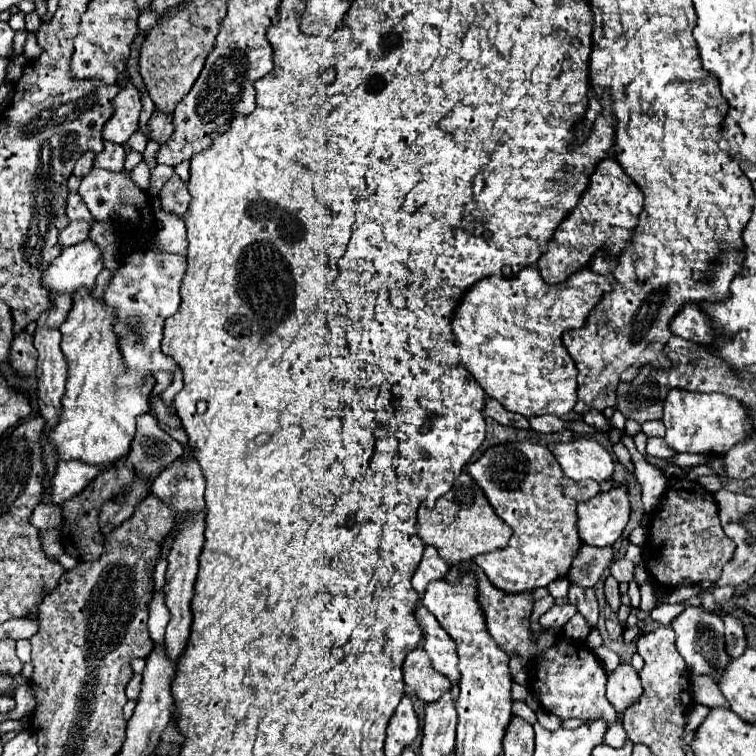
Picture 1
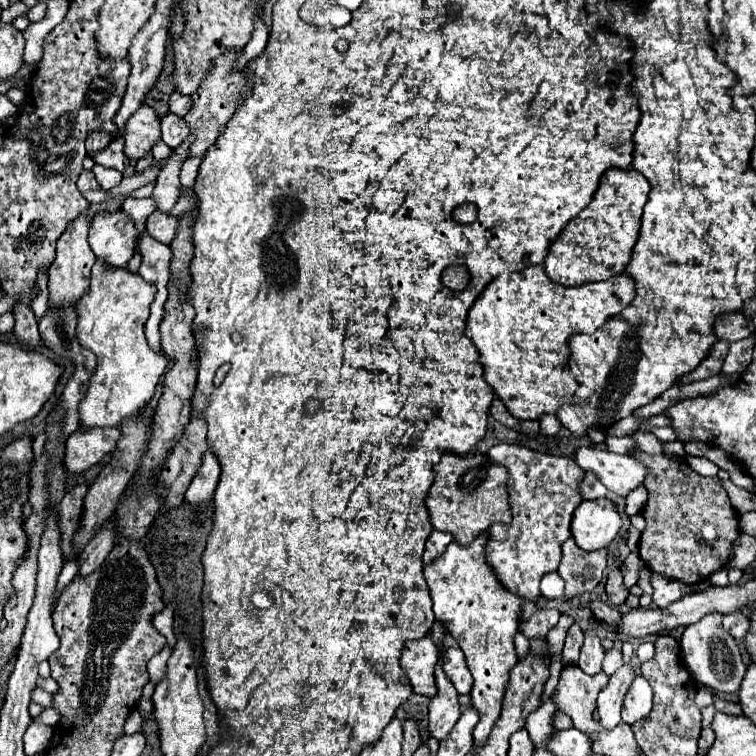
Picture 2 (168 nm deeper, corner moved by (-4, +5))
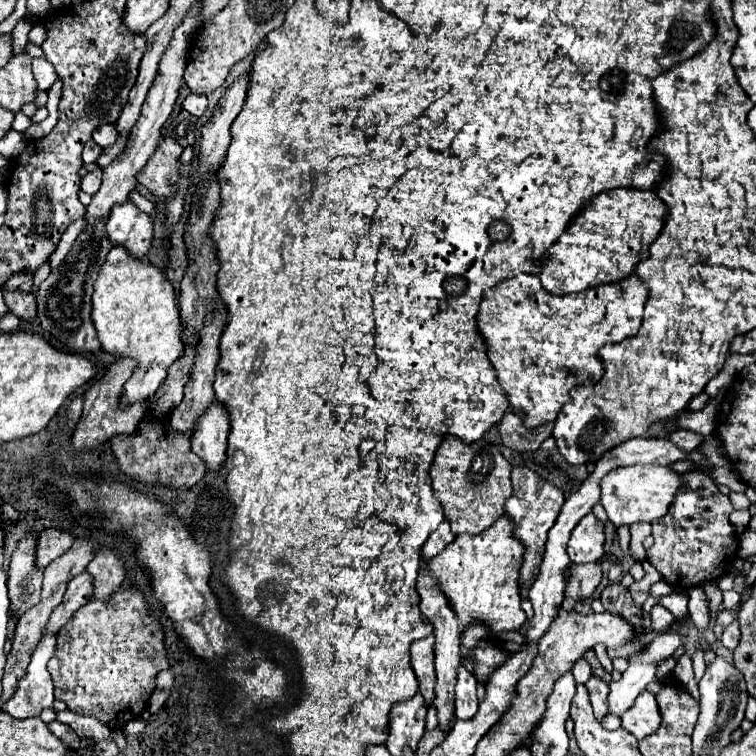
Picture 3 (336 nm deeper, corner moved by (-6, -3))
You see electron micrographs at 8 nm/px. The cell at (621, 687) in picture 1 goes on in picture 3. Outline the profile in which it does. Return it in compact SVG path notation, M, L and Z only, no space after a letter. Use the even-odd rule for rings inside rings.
M642 691L636 697L634 705L626 713L622 713L622 727L630 731L636 739L656 733L660 725L662 725L662 715L656 697L650 691Z

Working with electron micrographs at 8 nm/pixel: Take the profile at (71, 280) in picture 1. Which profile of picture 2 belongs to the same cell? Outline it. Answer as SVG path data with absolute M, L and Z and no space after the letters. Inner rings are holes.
M124 211L110 217L94 217L90 223L88 243L98 261L108 269L124 267L136 249L136 229Z

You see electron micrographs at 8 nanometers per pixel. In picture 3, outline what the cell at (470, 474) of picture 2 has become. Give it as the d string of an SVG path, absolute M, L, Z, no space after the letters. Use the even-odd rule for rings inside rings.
M448 433L436 451L428 473L434 495L442 503L444 517L452 525L454 535L478 535L488 529L504 513L504 501L512 495L512 465L502 457L498 445L494 445L488 437L466 445L456 435Z

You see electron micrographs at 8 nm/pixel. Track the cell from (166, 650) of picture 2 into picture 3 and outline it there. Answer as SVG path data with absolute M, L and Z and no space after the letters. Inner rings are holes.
M156 689L154 693L152 693L152 697L150 697L150 707L148 707L148 711L150 713L156 713L162 705L164 705L164 701L166 701L166 697L168 697L168 691L160 691L160 689Z

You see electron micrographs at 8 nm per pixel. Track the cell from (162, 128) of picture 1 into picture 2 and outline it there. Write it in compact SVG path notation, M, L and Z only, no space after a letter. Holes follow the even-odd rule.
M174 91L174 93L170 95L168 105L170 105L170 113L174 113L174 115L178 115L178 117L184 117L184 115L188 113L188 109L190 109L190 97L180 95L180 93Z

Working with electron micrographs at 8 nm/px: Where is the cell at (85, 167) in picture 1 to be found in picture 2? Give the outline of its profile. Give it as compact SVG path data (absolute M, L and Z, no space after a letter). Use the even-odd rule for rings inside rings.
M90 133L90 137L86 139L86 151L88 151L88 157L92 157L94 153L102 151L104 147L108 147L112 139L106 137L106 133Z

